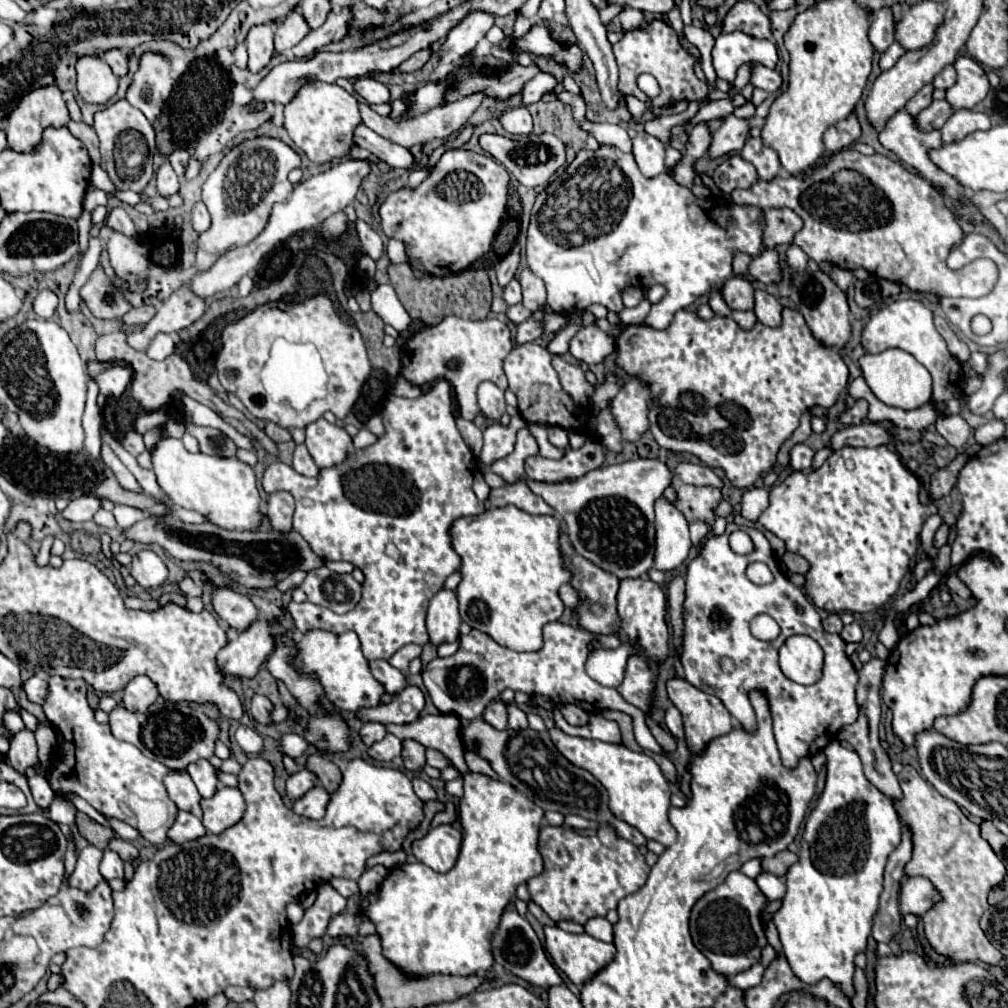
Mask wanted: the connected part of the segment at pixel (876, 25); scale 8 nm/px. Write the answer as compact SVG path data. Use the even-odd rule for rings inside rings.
M882 7L878 13L872 15L872 23L870 23L870 43L878 53L884 53L892 43L894 43L894 19L892 19L892 11L888 7Z

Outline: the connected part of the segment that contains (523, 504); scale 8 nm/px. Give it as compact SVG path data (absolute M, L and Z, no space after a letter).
M518 481L514 485L504 485L504 487L492 489L488 501L492 503L492 507L514 505L532 515L554 515L554 509L550 505L546 505L542 497L534 495L530 491L530 487L526 485L526 481Z

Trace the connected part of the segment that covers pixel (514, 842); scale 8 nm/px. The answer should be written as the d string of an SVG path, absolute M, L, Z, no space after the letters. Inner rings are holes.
M468 773L464 775L464 797L460 801L460 823L462 823L462 849L460 849L460 857L456 861L456 865L448 871L448 873L436 873L432 871L430 867L422 865L422 863L402 863L402 865L396 865L388 871L388 877L384 877L384 881L380 883L378 887L378 899L362 909L358 909L354 913L354 917L358 919L362 913L374 923L376 927L376 933L380 935L382 939L382 955L394 965L400 969L400 973L404 973L406 977L428 977L428 975L460 975L460 977L468 977L468 975L482 975L486 971L492 969L494 965L494 955L492 955L492 949L490 949L490 941L492 941L492 935L496 931L496 923L500 923L500 915L504 913L506 905L514 899L516 895L516 887L526 883L528 879L532 879L534 875L538 875L542 871L542 857L538 853L538 831L540 831L540 823L544 819L544 811L540 807L536 807L530 799L526 799L522 793L518 793L512 785L504 783L504 781L494 781L486 775L480 775L480 773Z

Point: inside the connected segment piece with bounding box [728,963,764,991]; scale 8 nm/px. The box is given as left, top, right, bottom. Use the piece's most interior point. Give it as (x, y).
(751, 978)

